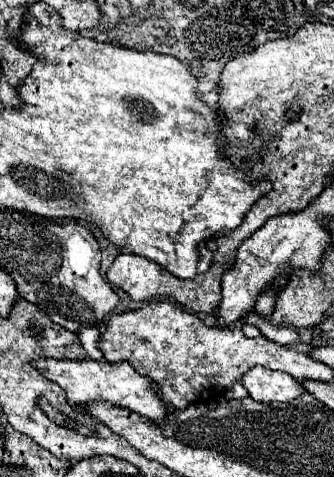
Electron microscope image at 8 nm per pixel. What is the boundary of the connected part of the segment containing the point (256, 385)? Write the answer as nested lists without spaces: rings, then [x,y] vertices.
[[[262,366],[250,368],[242,378],[248,394],[258,402],[290,402],[304,392],[302,384],[284,372],[274,372]]]

